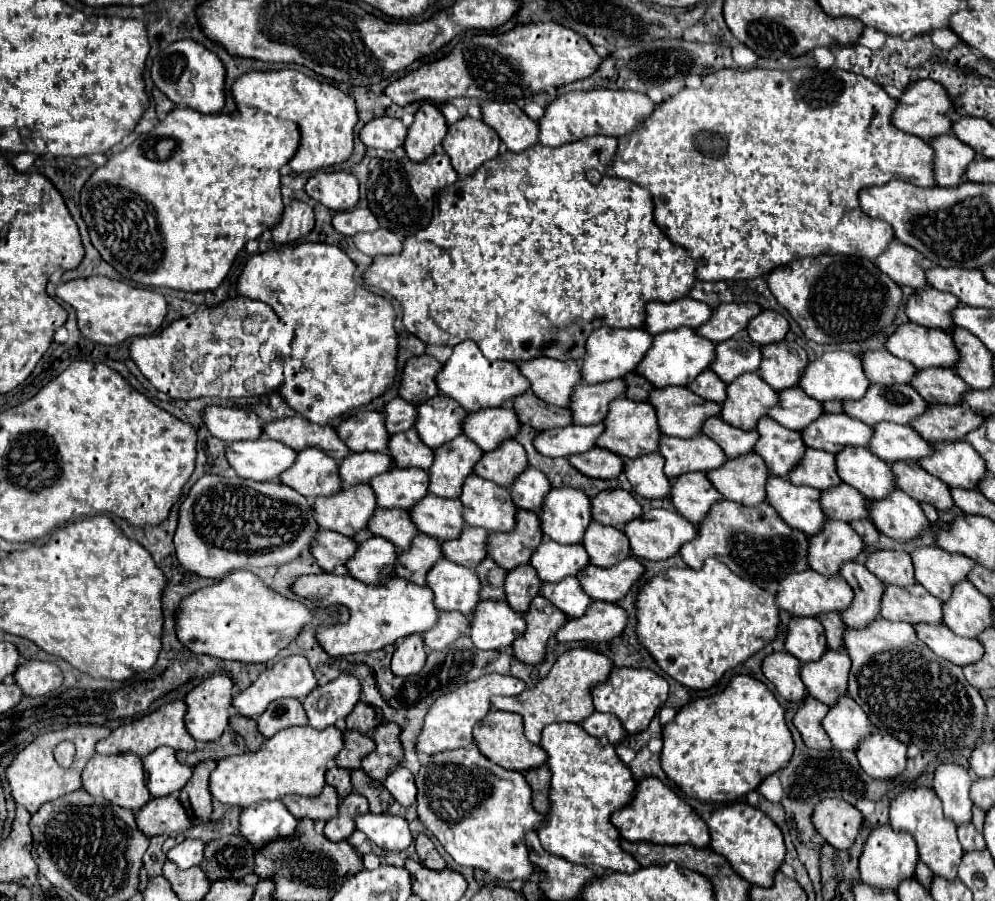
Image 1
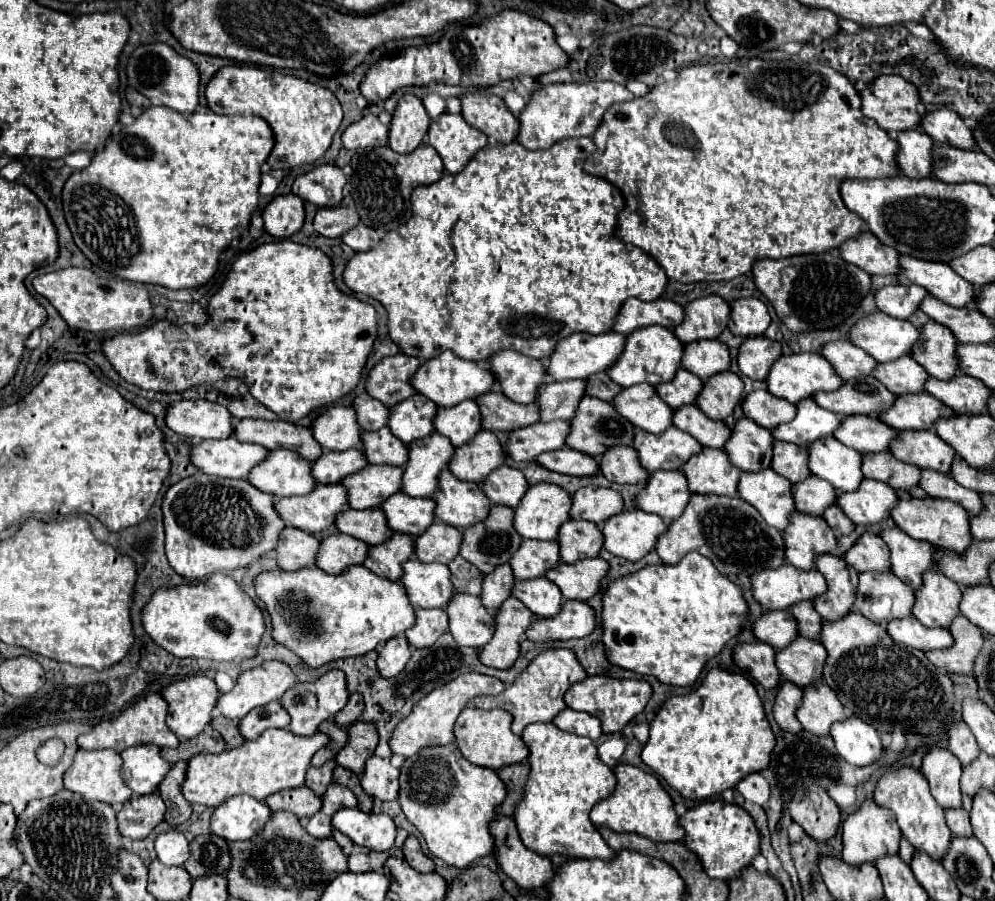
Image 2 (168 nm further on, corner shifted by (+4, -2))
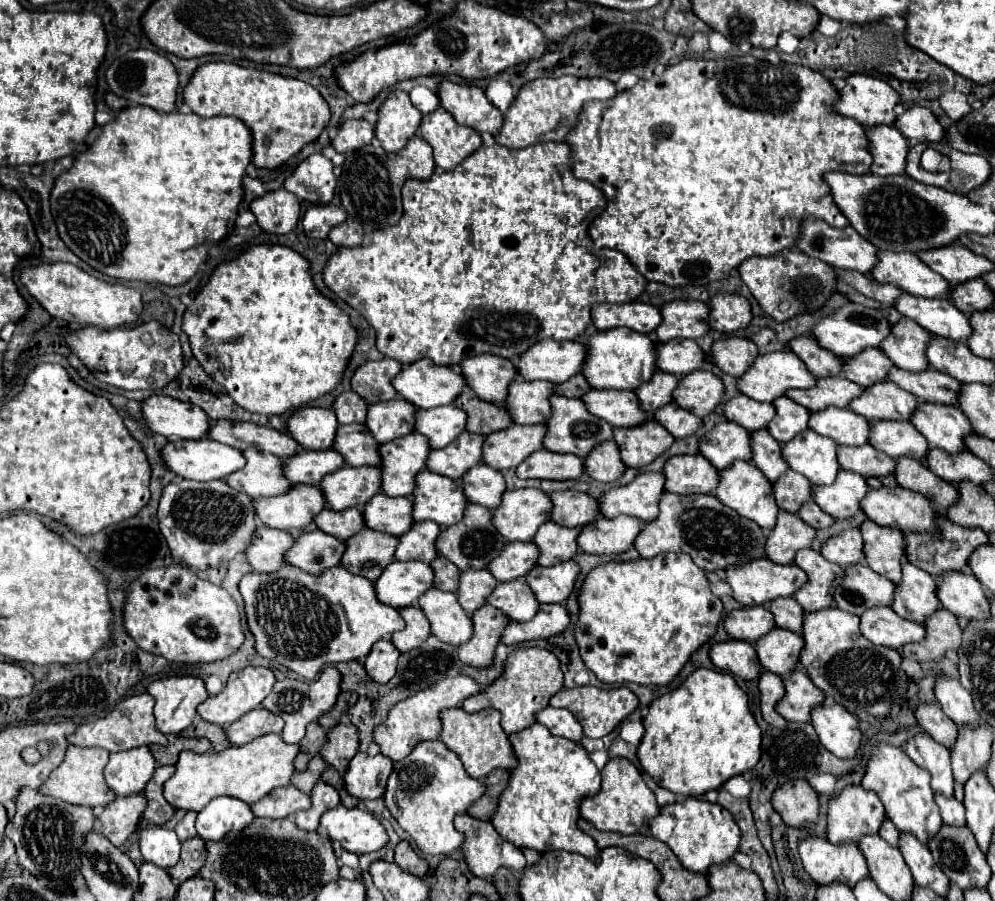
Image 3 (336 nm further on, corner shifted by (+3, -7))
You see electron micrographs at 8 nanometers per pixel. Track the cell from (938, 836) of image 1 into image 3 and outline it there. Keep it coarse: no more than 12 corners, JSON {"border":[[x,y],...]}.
{"border":[[892,744],[870,750],[860,782],[898,830],[940,830],[928,772]]}

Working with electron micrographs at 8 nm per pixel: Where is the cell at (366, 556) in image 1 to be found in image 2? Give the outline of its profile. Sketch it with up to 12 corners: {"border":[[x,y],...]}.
{"border":[[337,533],[321,541],[317,567],[331,575],[367,559],[365,541]]}

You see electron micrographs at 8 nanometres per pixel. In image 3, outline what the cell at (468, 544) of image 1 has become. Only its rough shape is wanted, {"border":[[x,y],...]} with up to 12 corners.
{"border":[[414,522],[398,538],[396,560],[430,562],[438,556],[434,522]]}

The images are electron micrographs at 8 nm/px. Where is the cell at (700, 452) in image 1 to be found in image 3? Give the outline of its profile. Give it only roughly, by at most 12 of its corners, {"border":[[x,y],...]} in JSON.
{"border":[[654,418],[614,428],[622,462],[640,468],[674,436]]}

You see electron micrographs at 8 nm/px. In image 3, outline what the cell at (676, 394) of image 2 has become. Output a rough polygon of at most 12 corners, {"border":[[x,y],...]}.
{"border":[[656,370],[634,394],[646,414],[672,402],[678,378]]}

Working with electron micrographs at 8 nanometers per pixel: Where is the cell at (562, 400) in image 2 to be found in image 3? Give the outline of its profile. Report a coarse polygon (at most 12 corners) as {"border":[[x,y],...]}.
{"border":[[516,380],[504,408],[516,424],[550,416],[552,382]]}

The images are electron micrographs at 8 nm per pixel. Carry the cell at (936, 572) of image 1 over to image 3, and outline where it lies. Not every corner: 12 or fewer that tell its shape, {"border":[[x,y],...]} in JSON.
{"border":[[872,520],[860,526],[866,564],[900,582],[904,534]]}

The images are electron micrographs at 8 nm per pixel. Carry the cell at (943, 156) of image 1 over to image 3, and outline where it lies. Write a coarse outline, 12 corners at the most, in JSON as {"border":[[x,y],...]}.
{"border":[[894,126],[866,128],[872,174],[904,174],[910,142]]}

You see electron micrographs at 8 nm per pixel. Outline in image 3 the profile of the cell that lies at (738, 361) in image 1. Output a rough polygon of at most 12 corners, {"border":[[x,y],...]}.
{"border":[[690,338],[656,342],[656,368],[684,376],[704,368]]}

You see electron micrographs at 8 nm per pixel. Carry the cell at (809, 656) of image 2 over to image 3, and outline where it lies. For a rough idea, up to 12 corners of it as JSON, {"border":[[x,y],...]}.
{"border":[[776,628],[754,642],[762,668],[786,676],[798,666],[800,634]]}

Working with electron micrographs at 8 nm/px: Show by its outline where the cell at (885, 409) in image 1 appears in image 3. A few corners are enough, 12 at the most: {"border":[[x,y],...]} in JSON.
{"border":[[842,376],[818,378],[812,390],[788,390],[808,410],[846,408],[862,386]]}

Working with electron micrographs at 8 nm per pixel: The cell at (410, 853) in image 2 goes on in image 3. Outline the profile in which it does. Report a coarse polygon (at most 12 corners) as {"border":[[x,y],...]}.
{"border":[[402,840],[394,862],[408,874],[426,876],[428,864]]}

